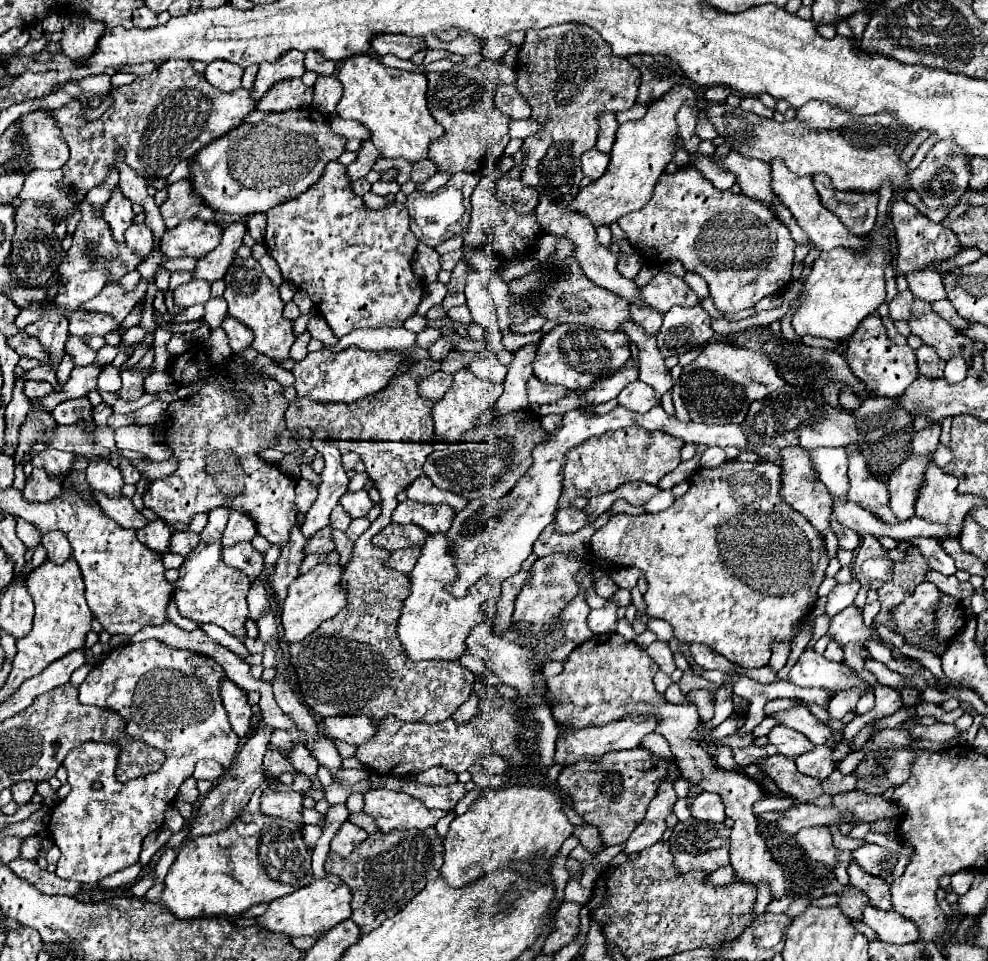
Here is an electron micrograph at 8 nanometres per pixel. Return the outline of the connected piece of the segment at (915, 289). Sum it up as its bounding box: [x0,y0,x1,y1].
[905,270,945,302]

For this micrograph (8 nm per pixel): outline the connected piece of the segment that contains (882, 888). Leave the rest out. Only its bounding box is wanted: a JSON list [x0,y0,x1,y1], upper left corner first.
[849,860,891,910]

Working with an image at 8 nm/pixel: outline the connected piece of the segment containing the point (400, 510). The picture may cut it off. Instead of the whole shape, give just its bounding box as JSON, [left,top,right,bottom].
[393,500,455,534]

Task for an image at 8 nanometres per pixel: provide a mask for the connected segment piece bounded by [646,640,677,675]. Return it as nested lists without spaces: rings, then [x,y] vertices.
[[[656,640],[646,649],[646,652],[663,673],[671,675],[677,669],[673,653],[666,643]]]

